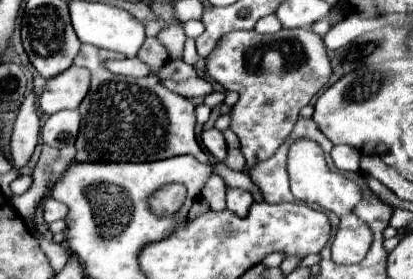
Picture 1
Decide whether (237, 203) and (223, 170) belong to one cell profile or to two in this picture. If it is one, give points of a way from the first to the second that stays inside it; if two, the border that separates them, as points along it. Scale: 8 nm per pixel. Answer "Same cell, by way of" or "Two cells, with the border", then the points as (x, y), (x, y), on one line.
Two cells, with the border (226, 186), (239, 186), (241, 189), (250, 191), (251, 195), (253, 196), (254, 202)

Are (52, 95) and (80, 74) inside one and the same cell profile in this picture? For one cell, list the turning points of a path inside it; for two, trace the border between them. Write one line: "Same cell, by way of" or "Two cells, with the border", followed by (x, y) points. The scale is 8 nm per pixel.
Same cell, by way of (64, 85)

